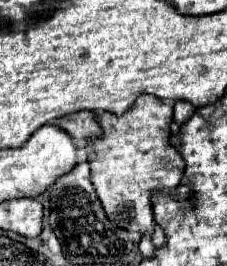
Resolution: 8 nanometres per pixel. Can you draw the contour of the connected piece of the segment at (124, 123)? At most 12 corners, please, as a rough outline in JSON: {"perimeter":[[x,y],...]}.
{"perimeter":[[141,95],[97,115],[87,139],[105,215],[153,233],[151,193],[171,193],[183,159],[173,107]]}

